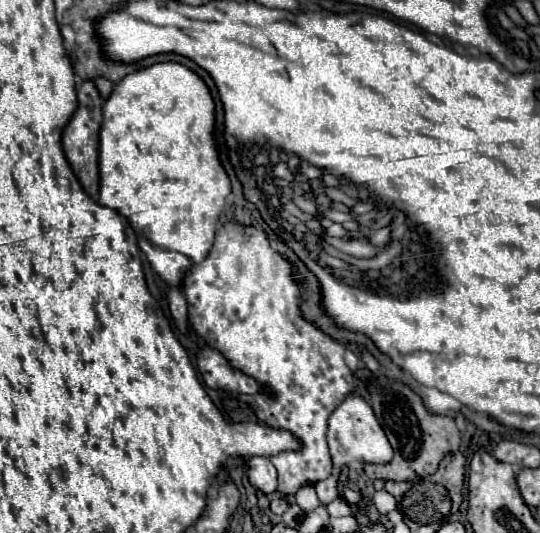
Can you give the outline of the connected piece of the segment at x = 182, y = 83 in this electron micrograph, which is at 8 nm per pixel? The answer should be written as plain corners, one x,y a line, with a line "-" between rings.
160,62
160,64
150,66
150,68
144,68
144,70
138,70
138,72
132,72
128,76
124,76
114,86
110,98
104,102
102,112
104,112
104,118
102,118
102,128
100,128
100,198
98,198
98,202
102,206
118,210
122,216
128,218
130,226
136,232
140,250
146,254
152,270
166,284
180,286
180,282
188,274
190,266
202,262
208,256
208,252
210,252
210,248
214,244
218,218
220,218
220,214
224,210
226,196
230,194
230,180
228,180
228,176
226,176
226,172
224,172
224,168
222,168
222,164
218,160
218,150
216,150
216,140
214,140
214,100
210,96
210,90
202,82
202,78
196,76
186,66
182,66
178,62

